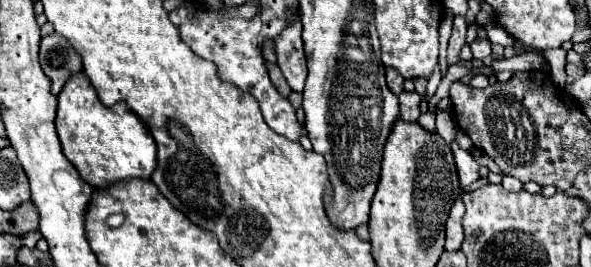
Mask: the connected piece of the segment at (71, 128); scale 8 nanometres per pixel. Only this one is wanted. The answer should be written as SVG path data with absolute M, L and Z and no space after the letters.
M75 73L61 89L57 109L57 135L61 135L63 155L75 165L79 175L93 187L119 183L127 177L149 179L157 165L157 147L141 119L125 103L105 107L85 73Z

